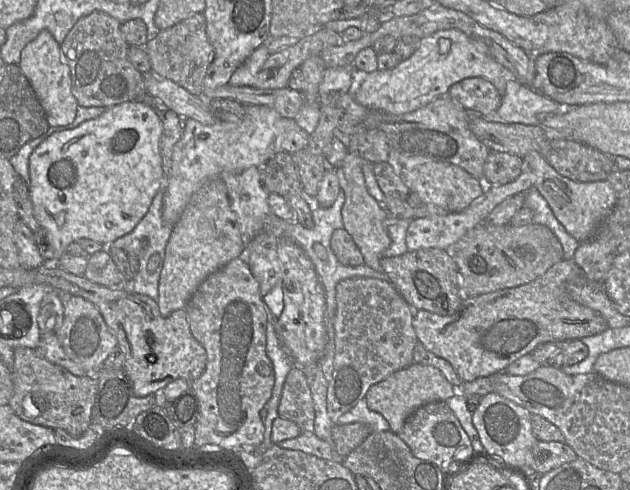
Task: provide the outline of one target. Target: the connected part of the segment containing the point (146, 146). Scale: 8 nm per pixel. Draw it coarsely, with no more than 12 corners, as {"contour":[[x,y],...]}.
{"contour":[[129,101],[29,158],[57,264],[109,245],[164,187],[162,122]]}

